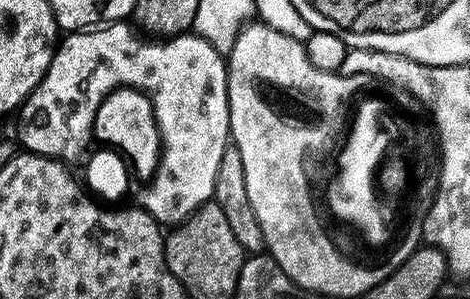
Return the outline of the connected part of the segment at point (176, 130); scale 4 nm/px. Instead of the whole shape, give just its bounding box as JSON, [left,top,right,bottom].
[17,20,231,228]

